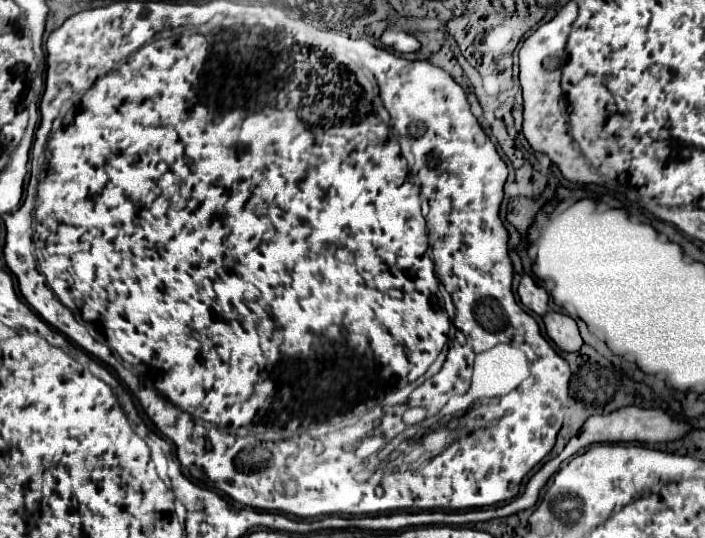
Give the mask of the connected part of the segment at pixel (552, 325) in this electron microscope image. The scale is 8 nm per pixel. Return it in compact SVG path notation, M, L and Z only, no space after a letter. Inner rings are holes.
M549 311L549 313L543 317L543 321L545 321L545 331L547 331L549 339L551 339L561 351L573 353L573 351L579 351L579 349L581 349L583 339L581 339L581 335L579 335L577 323L575 323L569 315Z

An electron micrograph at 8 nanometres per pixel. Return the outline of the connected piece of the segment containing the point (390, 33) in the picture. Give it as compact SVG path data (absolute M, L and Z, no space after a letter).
M385 29L381 35L381 43L397 53L415 53L419 49L419 41L411 33L397 29Z

